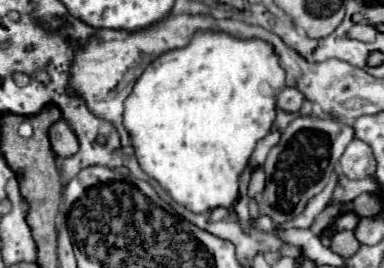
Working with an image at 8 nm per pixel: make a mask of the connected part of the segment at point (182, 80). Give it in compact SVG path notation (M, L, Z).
M197 32L193 36L193 40L191 40L189 46L179 48L179 50L169 50L167 54L161 54L155 62L151 62L151 66L147 66L147 70L135 82L133 92L127 98L127 102L125 102L125 120L123 120L123 124L125 124L127 132L133 136L133 146L135 146L135 156L139 160L139 166L143 168L145 174L149 174L151 178L155 178L169 192L169 196L177 204L185 206L187 210L203 214L203 212L211 212L217 206L233 208L235 216L237 216L237 220L239 220L239 224L243 228L243 232L251 232L253 226L249 222L249 210L247 210L245 202L239 200L237 180L239 180L239 174L243 172L243 168L247 166L251 152L255 150L255 144L263 136L267 136L267 132L271 130L271 124L275 120L275 98L267 94L267 88L277 88L277 92L279 92L279 90L283 90L283 86L285 86L285 72L279 66L277 56L275 56L273 48L267 42L257 40L257 38L253 38L253 40L239 40L239 38L233 38L233 36L223 34L223 32Z

